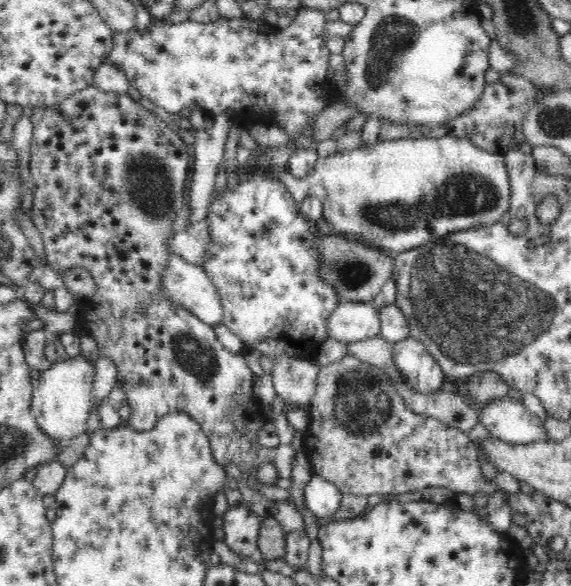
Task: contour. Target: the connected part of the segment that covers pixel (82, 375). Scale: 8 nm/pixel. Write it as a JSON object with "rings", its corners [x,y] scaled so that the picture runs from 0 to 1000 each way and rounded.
{"rings":[[[138,604],[119,614],[102,611],[86,630],[68,635],[68,648],[56,664],[54,703],[89,753],[116,759],[137,742],[156,737],[152,720],[163,681],[165,621]]]}

